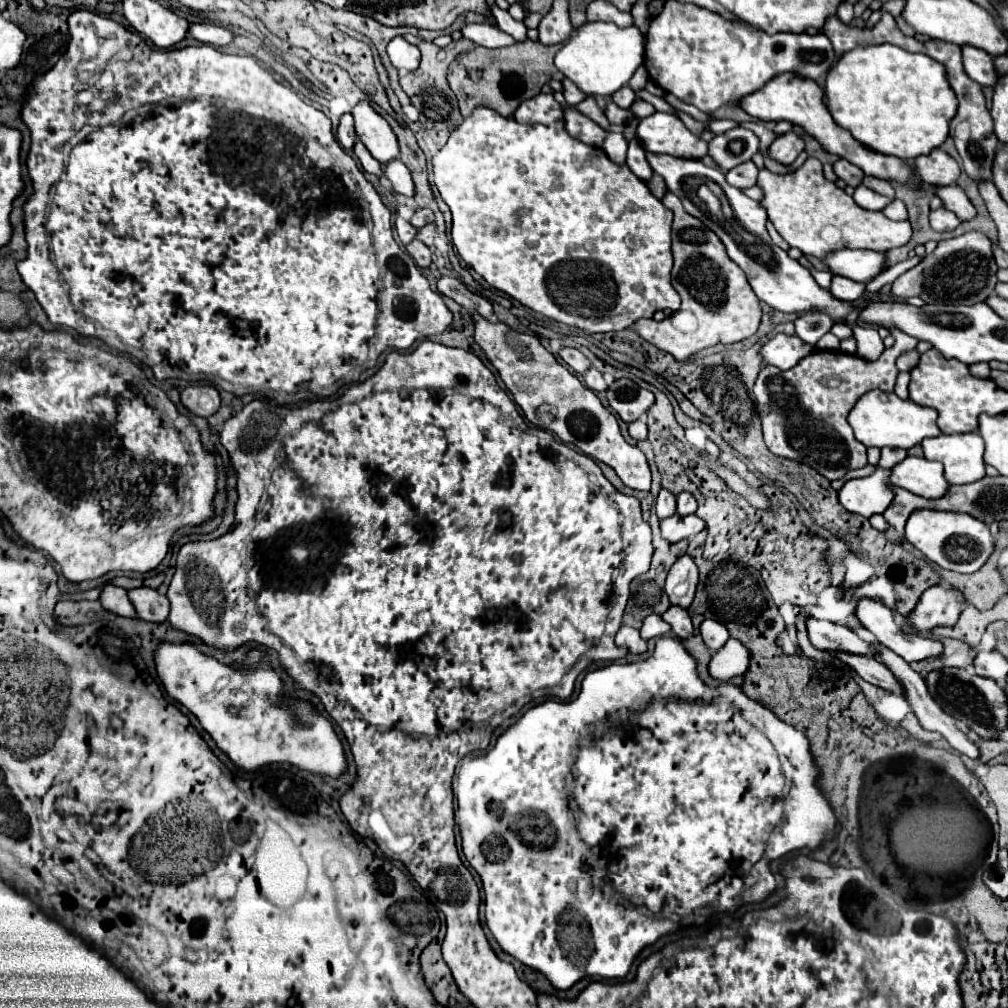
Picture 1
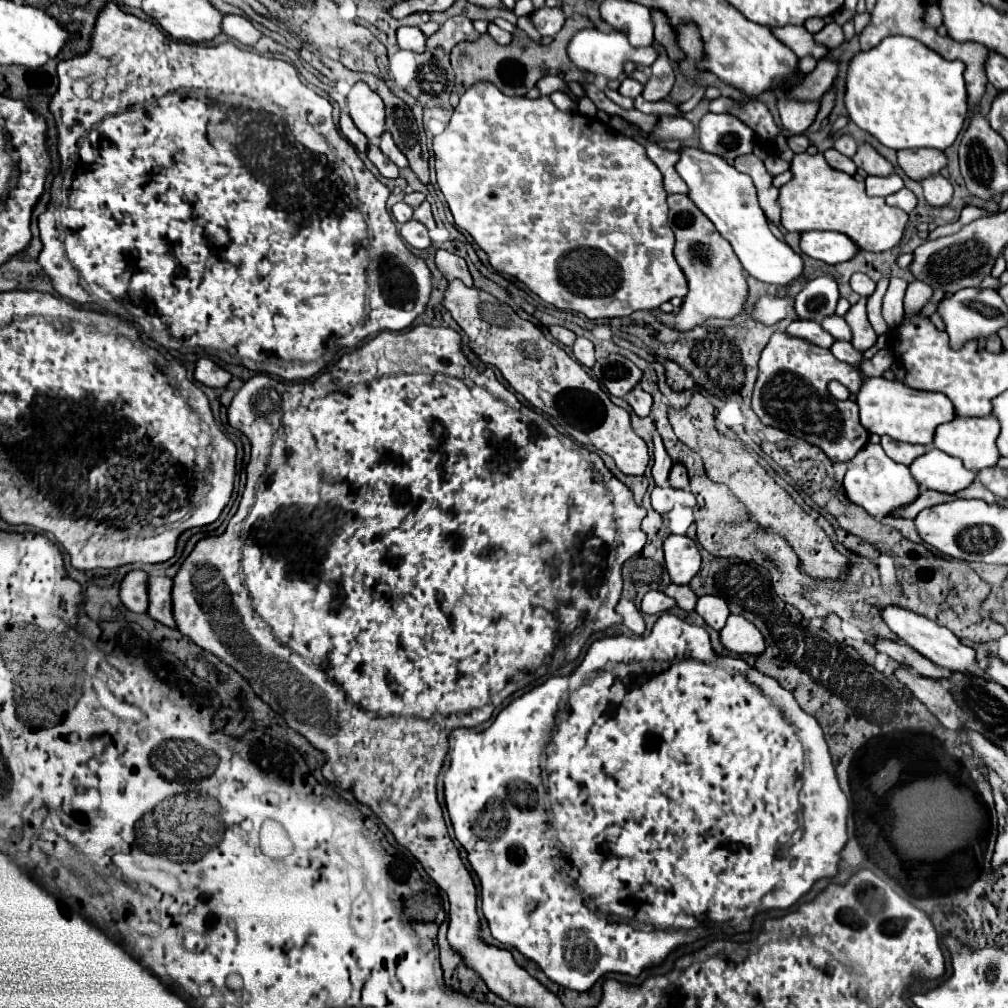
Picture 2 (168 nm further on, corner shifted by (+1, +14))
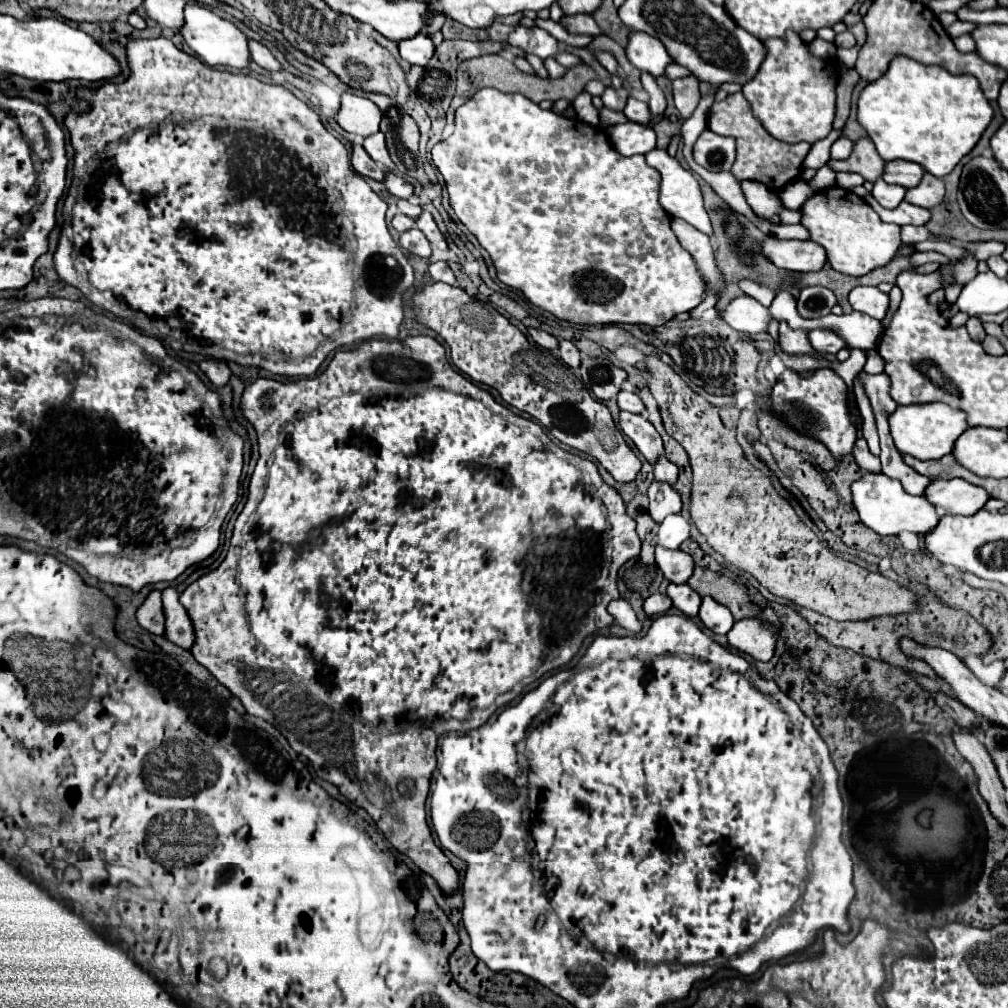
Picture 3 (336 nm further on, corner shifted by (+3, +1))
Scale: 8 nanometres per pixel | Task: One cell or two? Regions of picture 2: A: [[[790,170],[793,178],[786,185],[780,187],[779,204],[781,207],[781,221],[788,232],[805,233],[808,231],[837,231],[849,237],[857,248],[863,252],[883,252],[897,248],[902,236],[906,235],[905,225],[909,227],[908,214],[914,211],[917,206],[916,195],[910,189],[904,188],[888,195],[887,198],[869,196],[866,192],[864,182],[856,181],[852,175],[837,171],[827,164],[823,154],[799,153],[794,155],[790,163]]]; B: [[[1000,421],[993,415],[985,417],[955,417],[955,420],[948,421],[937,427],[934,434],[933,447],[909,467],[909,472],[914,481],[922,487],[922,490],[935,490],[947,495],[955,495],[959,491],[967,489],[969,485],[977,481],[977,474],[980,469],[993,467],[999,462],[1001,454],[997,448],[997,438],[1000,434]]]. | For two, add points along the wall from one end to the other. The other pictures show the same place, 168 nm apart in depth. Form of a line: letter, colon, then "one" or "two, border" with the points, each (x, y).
A: two, border (885, 198), (884, 200), (889, 205), (897, 206), (908, 213)
B: two, border (933, 447), (943, 450), (950, 456), (958, 457), (976, 475)

